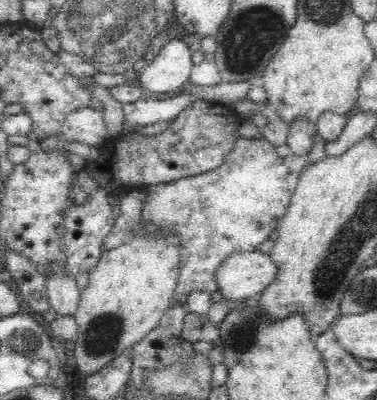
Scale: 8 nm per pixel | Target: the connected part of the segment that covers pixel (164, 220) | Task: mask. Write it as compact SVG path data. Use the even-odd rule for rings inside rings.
M263 136L254 139L239 137L236 140L234 150L229 152L225 163L221 167L215 168L213 171L202 173L201 175L187 176L178 180L152 186L152 191L147 194L147 199L145 201L146 203L144 204L145 206L142 212L142 218L140 222L134 226L133 232L135 233L135 236L137 236L137 234L143 234L143 230L147 230L149 226L152 226L152 228L158 228L158 232L160 232L161 237L175 236L175 239L179 241L180 274L172 303L181 303L181 305L183 305L183 309L186 310L187 296L189 296L191 292L195 292L195 290L203 290L204 292L209 292L211 294L217 291L218 285L215 276L217 267L221 266L221 262L223 262L227 256L232 255L233 253L258 250L257 246L259 246L259 244L262 242L265 242L265 240L269 238L271 232L278 229L279 222L281 221L281 218L285 216L290 200L293 196L293 192L296 190L299 175L300 174L292 173L287 166L285 166L284 159L278 156L276 153L276 148L272 146Z

